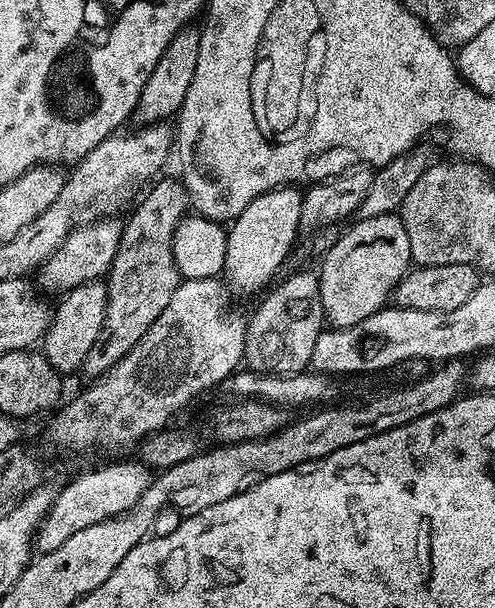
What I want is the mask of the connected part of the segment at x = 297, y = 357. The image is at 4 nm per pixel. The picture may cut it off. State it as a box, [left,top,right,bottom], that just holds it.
[243,270,325,374]

